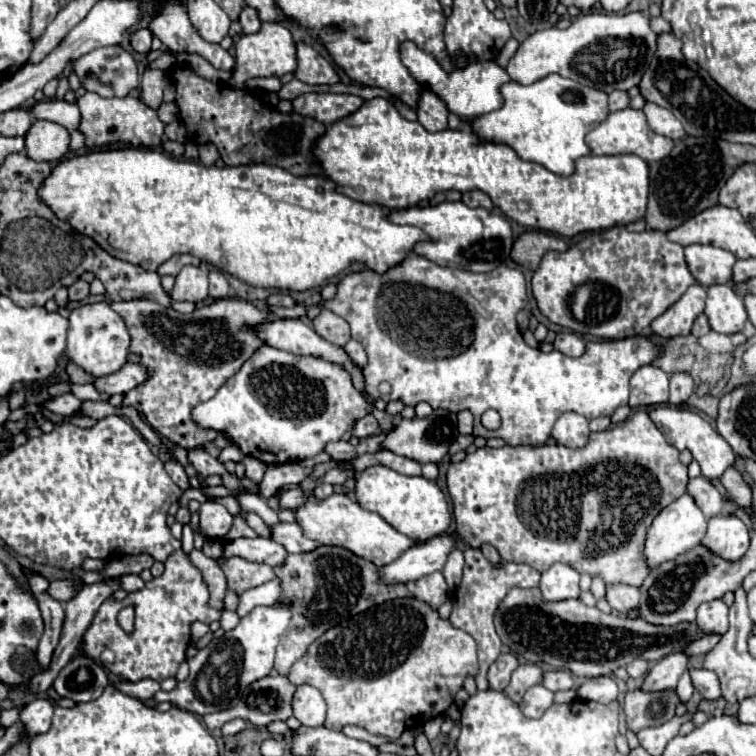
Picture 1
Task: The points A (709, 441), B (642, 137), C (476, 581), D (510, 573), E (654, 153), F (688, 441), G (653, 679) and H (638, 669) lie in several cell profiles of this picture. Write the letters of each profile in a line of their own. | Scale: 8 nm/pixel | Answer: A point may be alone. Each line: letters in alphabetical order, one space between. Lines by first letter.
A F
B E
C D
G
H

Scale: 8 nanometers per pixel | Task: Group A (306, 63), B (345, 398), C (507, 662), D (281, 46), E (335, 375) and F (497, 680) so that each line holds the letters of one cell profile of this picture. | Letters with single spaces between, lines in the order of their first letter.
A
B E
C F
D

